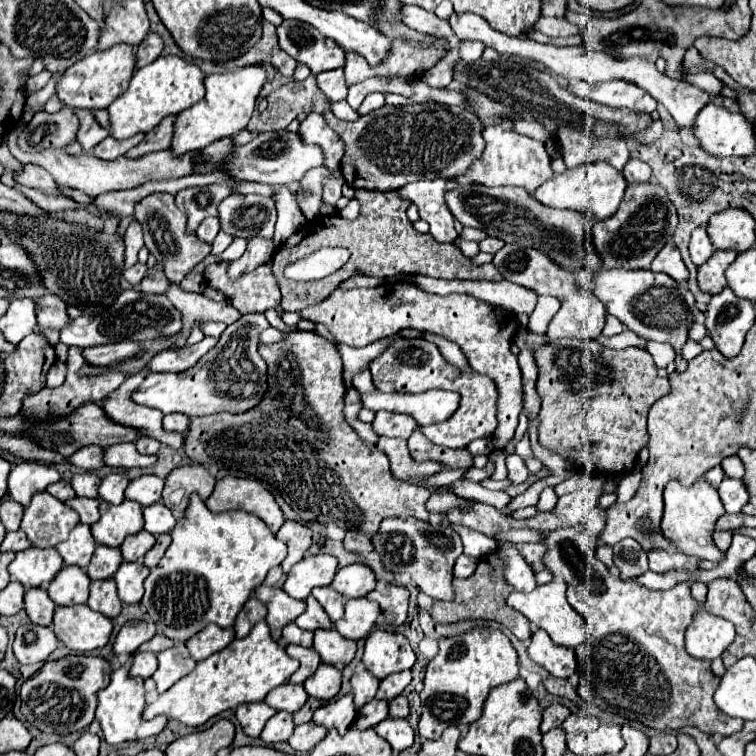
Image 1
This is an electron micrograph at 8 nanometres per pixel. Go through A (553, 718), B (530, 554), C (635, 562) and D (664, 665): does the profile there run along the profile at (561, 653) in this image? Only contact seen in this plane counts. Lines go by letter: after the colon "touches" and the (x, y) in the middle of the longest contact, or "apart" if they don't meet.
A: apart
B: apart
C: apart
D: touches (576, 659)

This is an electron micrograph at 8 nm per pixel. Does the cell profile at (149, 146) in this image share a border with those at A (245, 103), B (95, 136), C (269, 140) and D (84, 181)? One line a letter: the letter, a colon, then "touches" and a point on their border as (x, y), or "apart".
A: touches (173, 131)
B: apart
C: apart
D: touches (146, 154)

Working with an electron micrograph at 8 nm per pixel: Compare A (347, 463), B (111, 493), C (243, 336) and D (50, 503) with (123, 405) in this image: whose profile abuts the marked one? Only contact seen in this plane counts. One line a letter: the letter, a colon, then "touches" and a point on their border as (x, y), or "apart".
A: touches (183, 442)
B: apart
C: touches (143, 404)
D: apart

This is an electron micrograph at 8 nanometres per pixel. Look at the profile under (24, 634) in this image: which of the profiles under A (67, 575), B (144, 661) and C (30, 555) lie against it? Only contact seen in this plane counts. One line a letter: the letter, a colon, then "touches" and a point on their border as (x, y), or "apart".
A: apart
B: apart
C: apart

